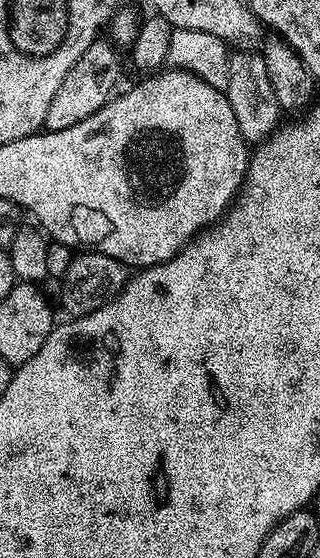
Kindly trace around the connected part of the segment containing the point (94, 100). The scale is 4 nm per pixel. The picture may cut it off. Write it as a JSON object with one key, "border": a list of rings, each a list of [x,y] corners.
{"border":[[[103,37],[96,39],[93,45],[89,45],[81,61],[77,61],[77,65],[69,69],[65,81],[61,81],[61,89],[57,89],[53,101],[49,104],[49,113],[45,113],[43,122],[46,130],[69,129],[69,125],[77,125],[77,121],[85,121],[85,117],[93,117],[97,109],[104,107],[113,98],[117,91],[115,86],[119,83],[119,74],[123,71],[122,65],[119,64],[118,53],[120,54],[116,44]]]}

